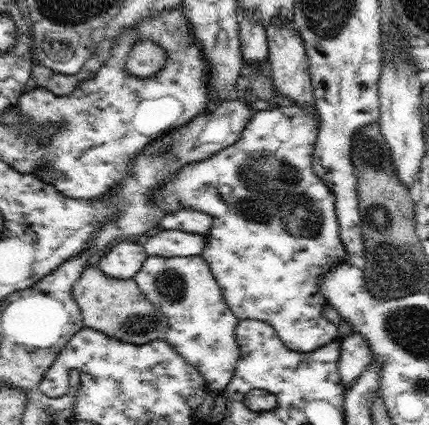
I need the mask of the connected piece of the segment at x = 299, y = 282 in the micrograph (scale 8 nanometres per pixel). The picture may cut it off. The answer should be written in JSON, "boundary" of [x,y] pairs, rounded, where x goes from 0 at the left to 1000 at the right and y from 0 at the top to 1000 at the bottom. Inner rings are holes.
{"boundary":[[[683,245],[674,252],[639,247],[632,256],[597,261],[562,313],[557,329],[543,336],[543,344],[527,344],[522,351],[506,355],[494,369],[483,376],[429,391],[389,435],[371,435],[364,445],[350,452],[345,466],[350,475],[366,489],[382,494],[385,501],[403,501],[424,489],[448,489],[450,494],[466,494],[480,499],[497,511],[497,532],[492,532],[485,548],[487,581],[480,584],[466,600],[487,619],[497,649],[506,656],[508,671],[520,680],[529,720],[543,732],[543,739],[559,753],[590,751],[625,758],[646,784],[646,791],[671,814],[678,824],[690,824],[699,831],[718,831],[746,814],[758,814],[772,802],[788,795],[786,769],[781,760],[767,758],[762,748],[753,746],[748,732],[755,720],[765,715],[762,699],[746,689],[746,659],[751,649],[762,645],[788,616],[809,614],[811,593],[804,576],[797,574],[790,553],[790,525],[783,506],[781,473],[776,452],[760,438],[730,400],[730,360],[734,353],[737,325],[741,318],[746,294],[746,278],[737,254],[706,254],[695,245]],[[529,438],[538,442],[534,456],[520,456],[515,442]]]}

